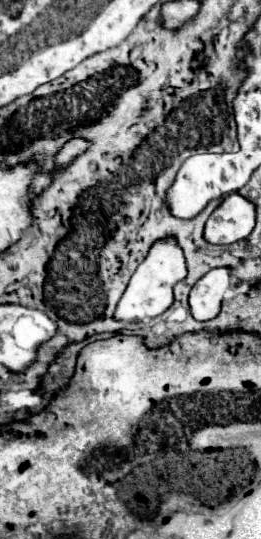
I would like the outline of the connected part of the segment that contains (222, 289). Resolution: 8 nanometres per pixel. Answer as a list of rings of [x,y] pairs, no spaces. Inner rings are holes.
[[[213,268],[189,292],[189,310],[195,320],[207,322],[221,310],[223,296],[231,286],[229,268]]]

